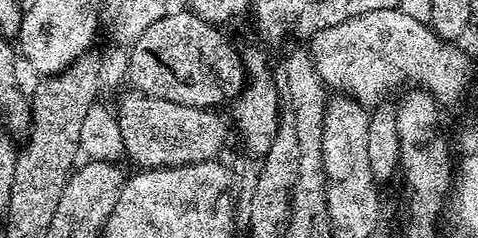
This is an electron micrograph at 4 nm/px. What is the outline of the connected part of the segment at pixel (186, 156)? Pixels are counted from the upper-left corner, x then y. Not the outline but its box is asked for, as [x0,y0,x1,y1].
[116,89,232,169]

